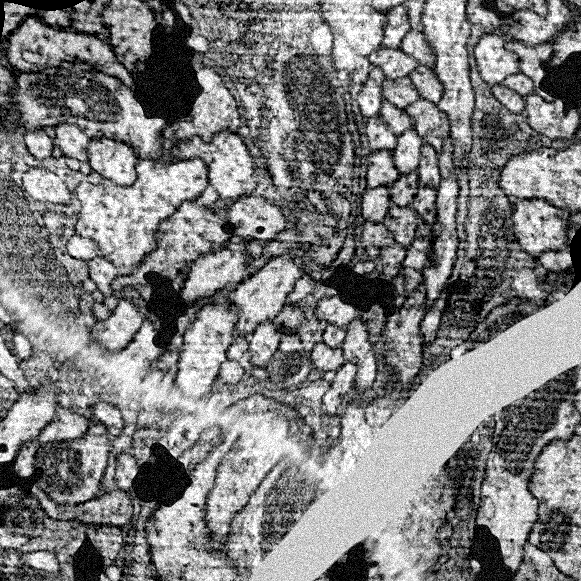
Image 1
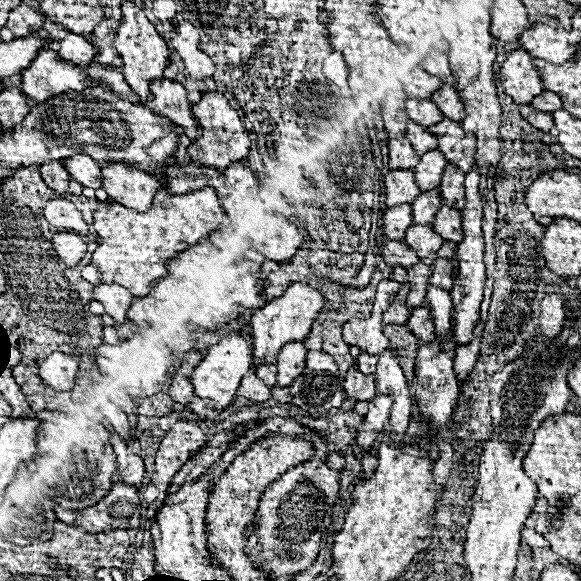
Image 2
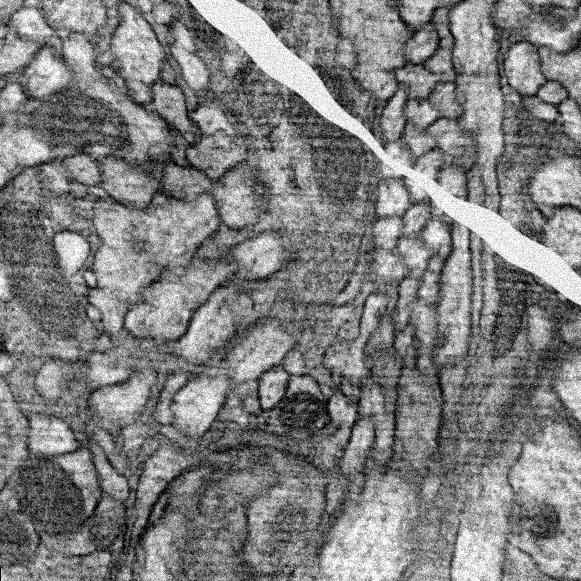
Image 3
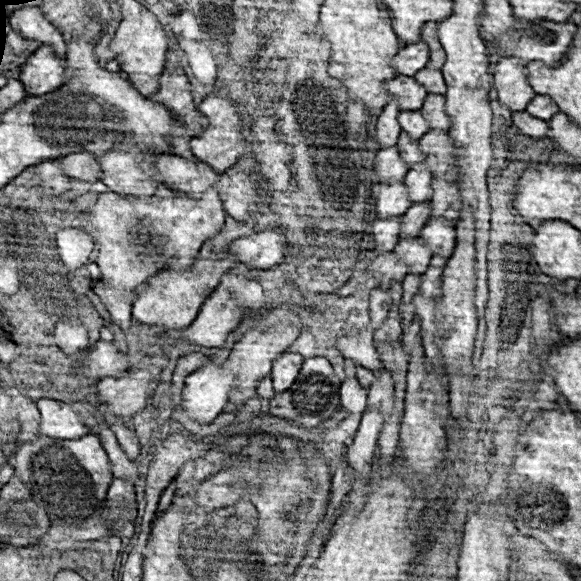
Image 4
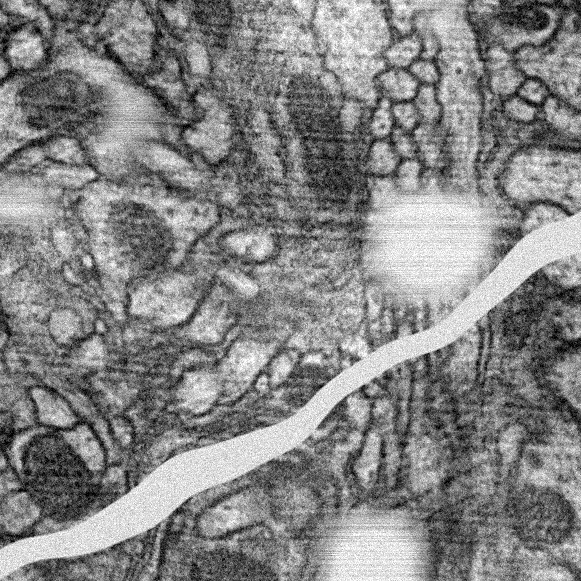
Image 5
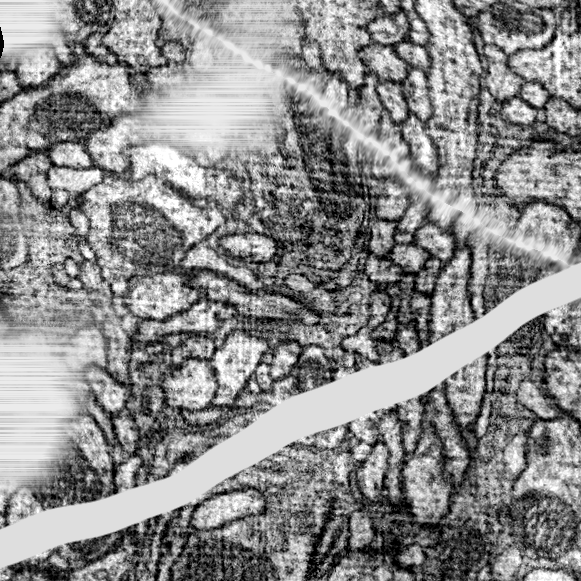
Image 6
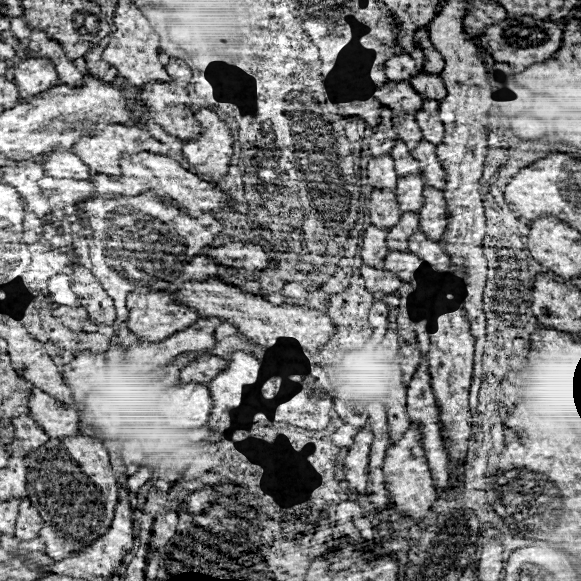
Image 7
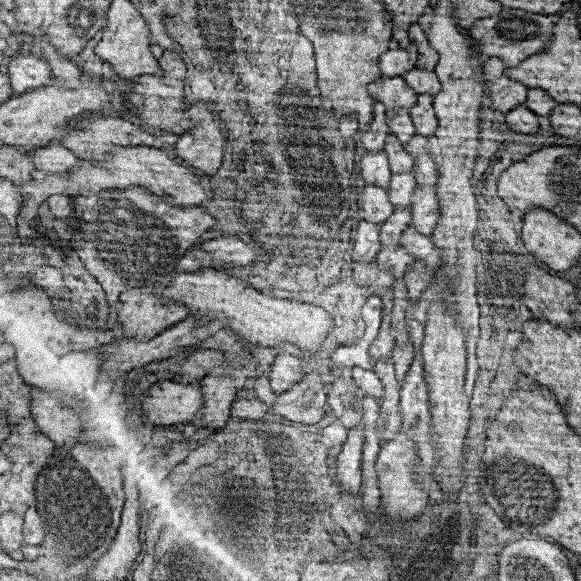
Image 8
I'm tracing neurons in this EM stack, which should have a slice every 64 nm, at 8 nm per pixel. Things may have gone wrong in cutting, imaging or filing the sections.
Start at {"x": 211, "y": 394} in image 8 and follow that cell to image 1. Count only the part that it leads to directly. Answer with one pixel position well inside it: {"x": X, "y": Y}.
{"x": 260, "y": 298}

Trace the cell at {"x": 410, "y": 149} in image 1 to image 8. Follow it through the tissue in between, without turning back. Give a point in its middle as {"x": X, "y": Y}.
{"x": 402, "y": 186}

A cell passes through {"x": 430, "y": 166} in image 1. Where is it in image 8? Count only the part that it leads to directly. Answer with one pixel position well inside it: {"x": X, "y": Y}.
{"x": 424, "y": 206}

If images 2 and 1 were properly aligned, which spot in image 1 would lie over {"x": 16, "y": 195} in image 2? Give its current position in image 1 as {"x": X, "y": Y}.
{"x": 0, "y": 168}

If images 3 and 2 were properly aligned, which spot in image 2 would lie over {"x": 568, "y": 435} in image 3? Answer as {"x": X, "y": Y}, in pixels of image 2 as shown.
{"x": 579, "y": 422}

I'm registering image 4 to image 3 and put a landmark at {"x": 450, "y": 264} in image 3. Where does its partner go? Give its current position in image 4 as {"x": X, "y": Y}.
{"x": 455, "y": 257}

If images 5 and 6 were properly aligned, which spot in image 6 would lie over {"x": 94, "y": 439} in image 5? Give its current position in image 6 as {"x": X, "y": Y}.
{"x": 97, "y": 432}

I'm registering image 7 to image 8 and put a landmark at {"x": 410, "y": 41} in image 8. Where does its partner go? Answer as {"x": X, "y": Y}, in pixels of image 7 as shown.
{"x": 416, "y": 47}

